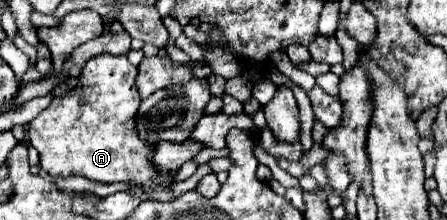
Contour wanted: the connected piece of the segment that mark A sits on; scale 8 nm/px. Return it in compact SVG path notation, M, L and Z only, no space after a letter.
M98 54L84 64L78 86L58 96L50 102L46 110L42 110L28 126L30 144L40 152L40 166L54 178L70 178L84 176L88 180L114 184L114 182L130 182L152 190L154 186L162 186L166 190L176 182L176 172L162 172L154 168L154 146L150 142L140 142L136 132L136 112L140 106L140 94L136 88L138 68L128 62L126 56Z

